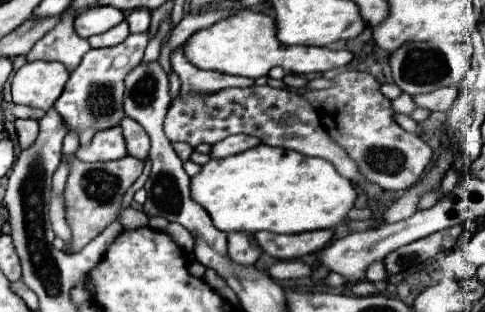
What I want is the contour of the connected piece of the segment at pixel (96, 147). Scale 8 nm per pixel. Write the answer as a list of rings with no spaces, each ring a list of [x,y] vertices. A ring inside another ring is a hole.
[[[121,127],[105,129],[95,133],[89,147],[81,147],[77,151],[77,159],[91,163],[91,161],[117,161],[121,157],[129,155],[125,149],[125,137],[121,133]]]

